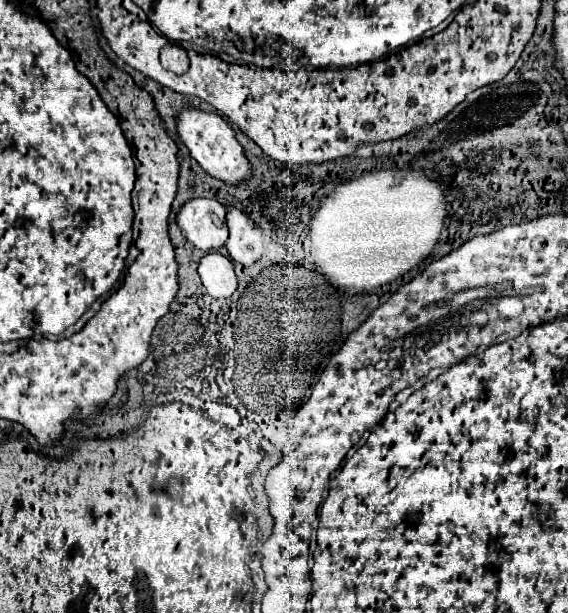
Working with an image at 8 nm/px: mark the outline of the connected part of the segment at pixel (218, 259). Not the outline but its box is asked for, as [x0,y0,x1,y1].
[199,251,237,299]

